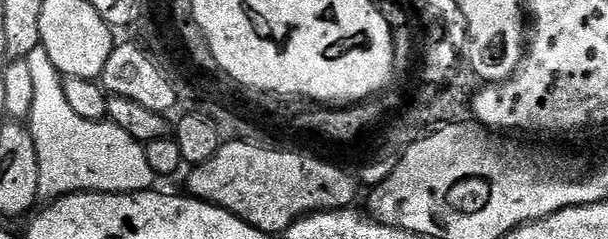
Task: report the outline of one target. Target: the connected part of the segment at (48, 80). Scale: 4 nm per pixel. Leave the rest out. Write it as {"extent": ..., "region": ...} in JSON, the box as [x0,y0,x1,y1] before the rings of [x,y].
{"extent":[26,45,155,201],"region":[[[39,45],[26,56],[32,72],[32,101],[28,126],[38,158],[38,194],[53,201],[79,191],[129,193],[148,191],[155,186],[154,170],[148,165],[146,148],[124,129],[109,121],[84,121],[64,101],[61,76],[45,49]]]}

